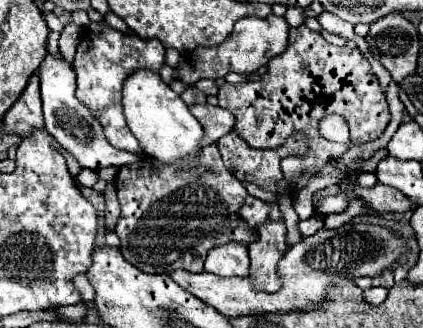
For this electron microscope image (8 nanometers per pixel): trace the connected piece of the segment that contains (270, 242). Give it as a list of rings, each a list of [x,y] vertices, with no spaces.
[[[265,222],[257,230],[259,240],[249,244],[249,258],[251,270],[249,278],[255,290],[263,292],[277,292],[281,288],[277,262],[285,256],[285,224],[283,222]]]

